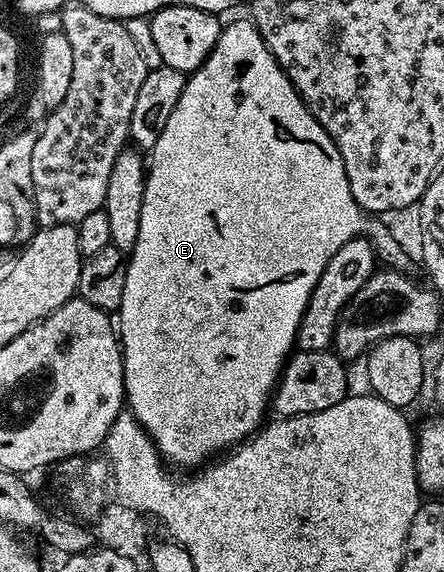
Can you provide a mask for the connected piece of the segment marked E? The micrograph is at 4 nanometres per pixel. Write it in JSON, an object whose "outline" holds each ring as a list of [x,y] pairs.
{"outline":[[[251,20],[232,22],[229,26],[227,23],[221,29],[218,44],[210,52],[207,62],[203,66],[199,66],[193,74],[187,75],[182,96],[178,100],[178,104],[174,104],[174,112],[170,112],[170,120],[166,120],[166,128],[162,128],[162,136],[158,136],[158,144],[154,144],[154,148],[150,151],[150,165],[147,167],[146,177],[144,179],[142,224],[138,224],[138,240],[130,252],[128,271],[126,272],[126,288],[122,288],[122,304],[118,311],[118,317],[120,317],[120,322],[118,318],[118,341],[121,350],[124,352],[124,396],[126,406],[130,413],[140,421],[140,427],[152,438],[152,443],[159,450],[160,457],[164,459],[165,463],[171,464],[173,467],[203,467],[213,456],[220,456],[225,452],[231,451],[233,448],[241,445],[245,440],[251,439],[252,435],[261,429],[262,423],[265,421],[264,413],[269,413],[270,410],[270,395],[275,391],[277,382],[280,381],[280,371],[284,369],[286,359],[293,353],[296,346],[296,333],[300,327],[302,316],[306,312],[306,304],[314,292],[314,284],[318,284],[318,276],[322,276],[322,268],[326,268],[326,264],[330,264],[330,256],[334,256],[334,252],[338,252],[338,248],[342,248],[342,244],[346,244],[346,240],[359,237],[367,238],[372,246],[372,250],[376,254],[377,261],[385,269],[392,269],[398,271],[400,274],[407,275],[412,272],[411,269],[415,268],[416,262],[393,239],[393,235],[384,226],[382,220],[380,218],[373,219],[372,226],[368,226],[368,221],[370,221],[369,215],[354,200],[354,196],[350,192],[350,184],[346,180],[346,168],[342,164],[342,156],[338,152],[334,140],[330,140],[330,136],[324,131],[322,124],[318,124],[316,117],[308,111],[308,105],[301,100],[299,92],[292,87],[292,82],[285,76],[283,68],[277,64],[274,56],[266,48],[266,44],[262,40],[258,28]]]}

